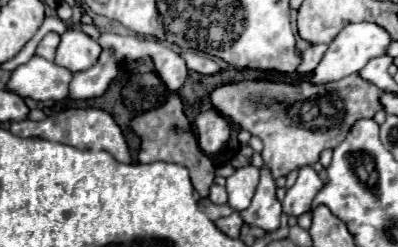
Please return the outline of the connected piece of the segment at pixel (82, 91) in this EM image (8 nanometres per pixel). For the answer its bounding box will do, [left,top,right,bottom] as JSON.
[70,49,118,99]

